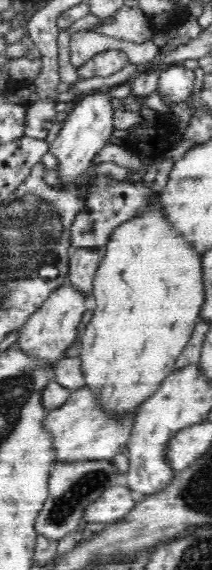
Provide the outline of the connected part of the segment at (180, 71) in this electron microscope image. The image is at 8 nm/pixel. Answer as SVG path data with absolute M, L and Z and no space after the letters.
M183 64L168 66L158 77L157 93L162 98L161 109L169 111L173 103L187 101L193 93L195 71Z

